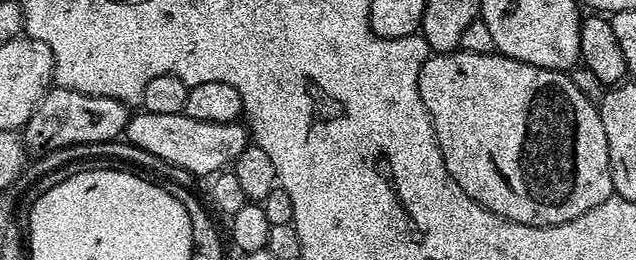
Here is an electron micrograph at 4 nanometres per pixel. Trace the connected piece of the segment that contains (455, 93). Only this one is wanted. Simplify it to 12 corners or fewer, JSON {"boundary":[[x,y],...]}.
{"boundary":[[496,52],[419,72],[443,164],[554,226],[614,197],[598,107]]}

